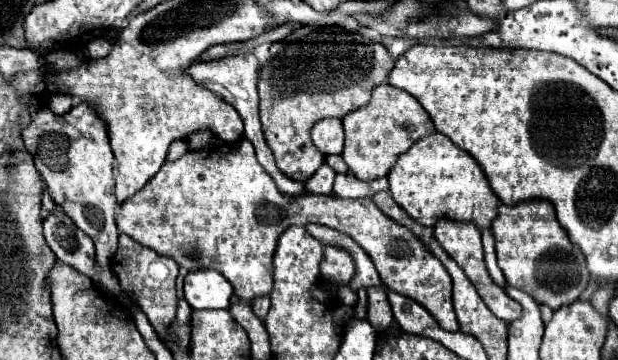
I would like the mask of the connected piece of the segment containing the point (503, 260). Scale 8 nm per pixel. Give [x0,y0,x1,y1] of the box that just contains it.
[491,201,589,311]

